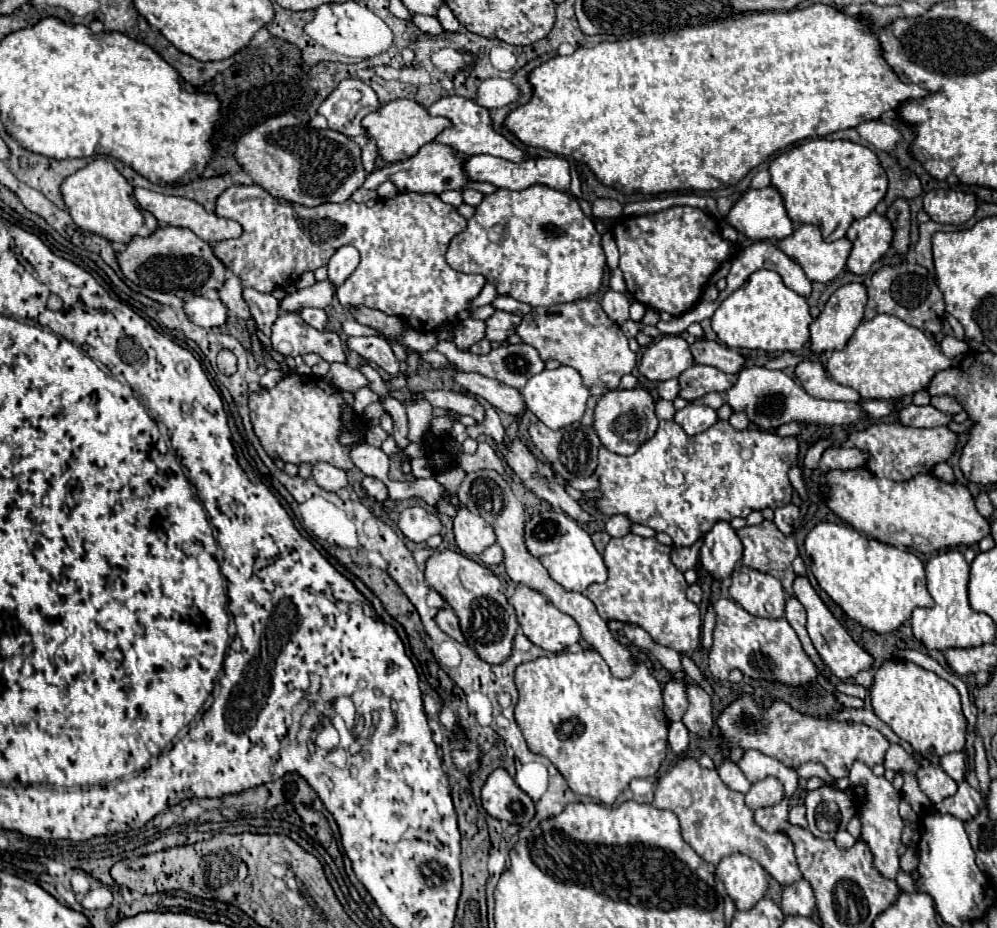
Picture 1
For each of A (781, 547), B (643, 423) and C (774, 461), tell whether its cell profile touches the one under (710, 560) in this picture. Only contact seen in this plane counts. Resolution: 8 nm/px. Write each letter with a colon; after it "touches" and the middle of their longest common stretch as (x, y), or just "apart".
A: touches (741, 544)
B: apart
C: touches (714, 524)

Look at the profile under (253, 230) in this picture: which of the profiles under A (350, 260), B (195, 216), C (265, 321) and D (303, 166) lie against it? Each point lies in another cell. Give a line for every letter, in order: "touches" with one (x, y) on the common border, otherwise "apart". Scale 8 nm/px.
A: touches (356, 266)
B: touches (228, 219)
C: touches (256, 290)
D: touches (298, 203)

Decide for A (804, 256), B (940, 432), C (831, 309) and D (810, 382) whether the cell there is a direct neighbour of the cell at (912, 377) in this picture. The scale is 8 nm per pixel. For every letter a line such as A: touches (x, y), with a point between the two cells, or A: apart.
A: apart
B: apart
C: touches (848, 340)
D: touches (846, 385)

